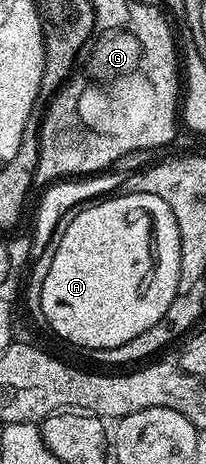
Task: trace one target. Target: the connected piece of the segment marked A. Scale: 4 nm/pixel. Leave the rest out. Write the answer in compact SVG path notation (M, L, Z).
M147 190L140 192L128 192L125 196L112 194L99 202L89 203L84 206L84 214L68 230L64 243L60 245L60 251L56 255L56 262L53 264L52 275L48 276L47 284L44 287L44 309L48 313L52 323L48 326L51 334L61 336L68 344L77 344L80 348L113 348L130 342L130 338L138 338L138 334L151 332L155 323L166 314L167 307L173 302L176 294L180 292L180 271L182 270L182 246L178 238L178 222L174 222L174 210L158 198L158 194L150 194Z

